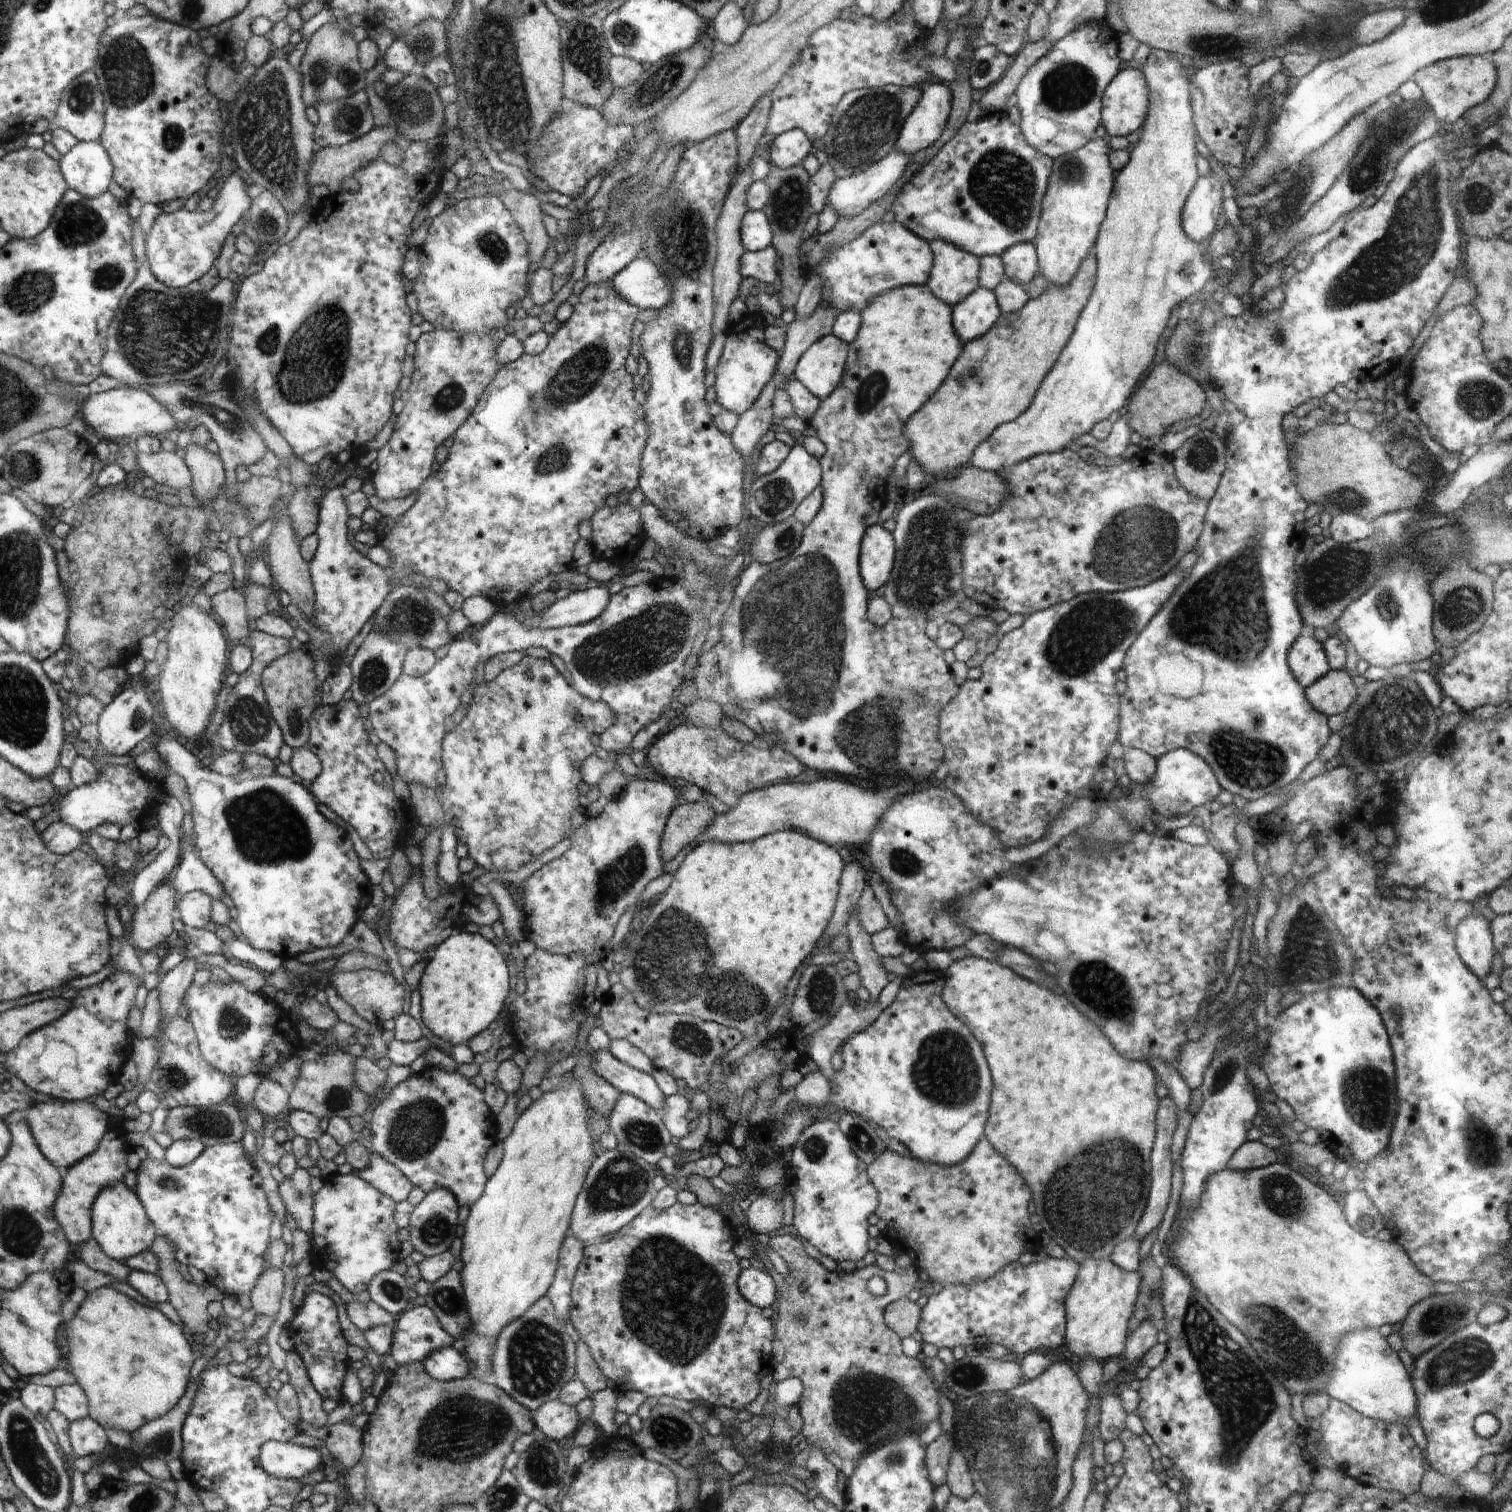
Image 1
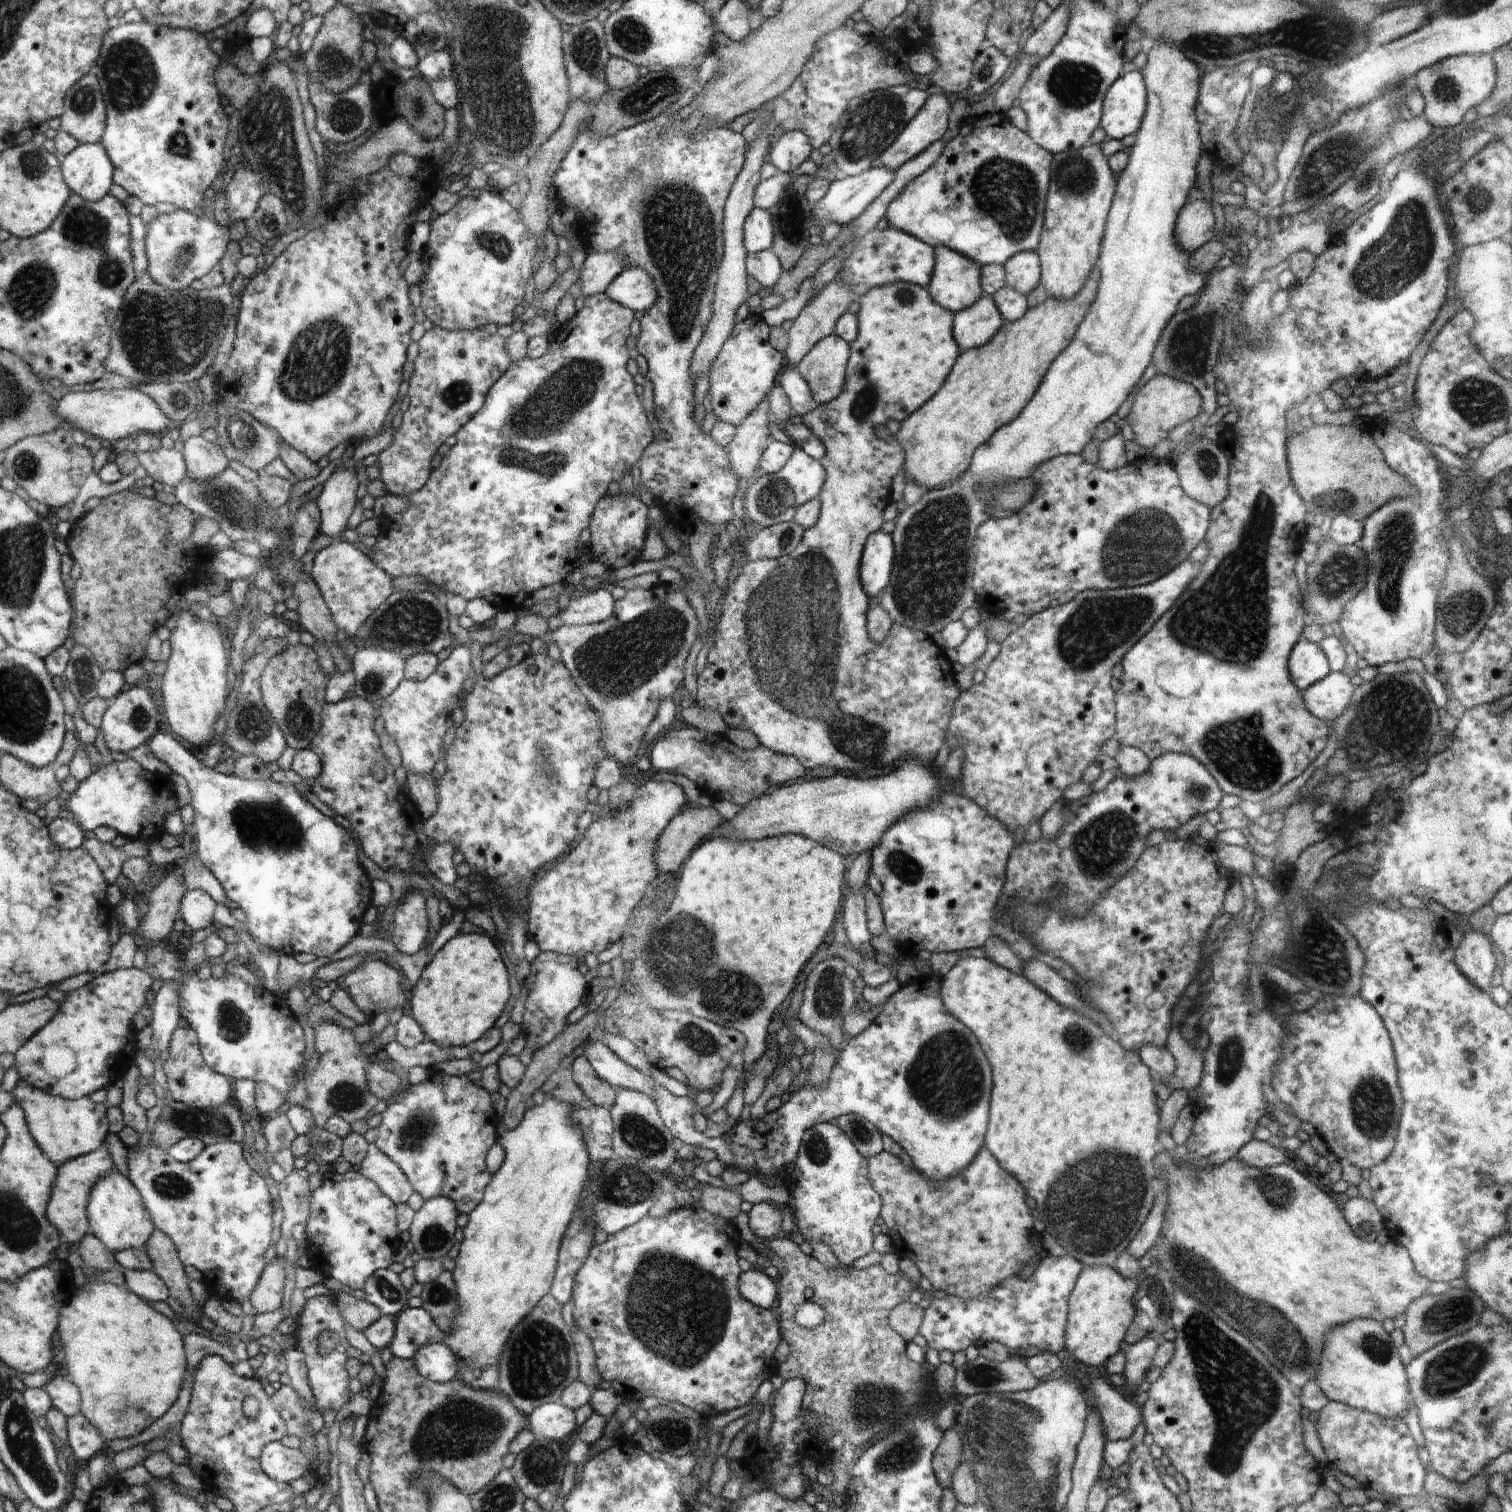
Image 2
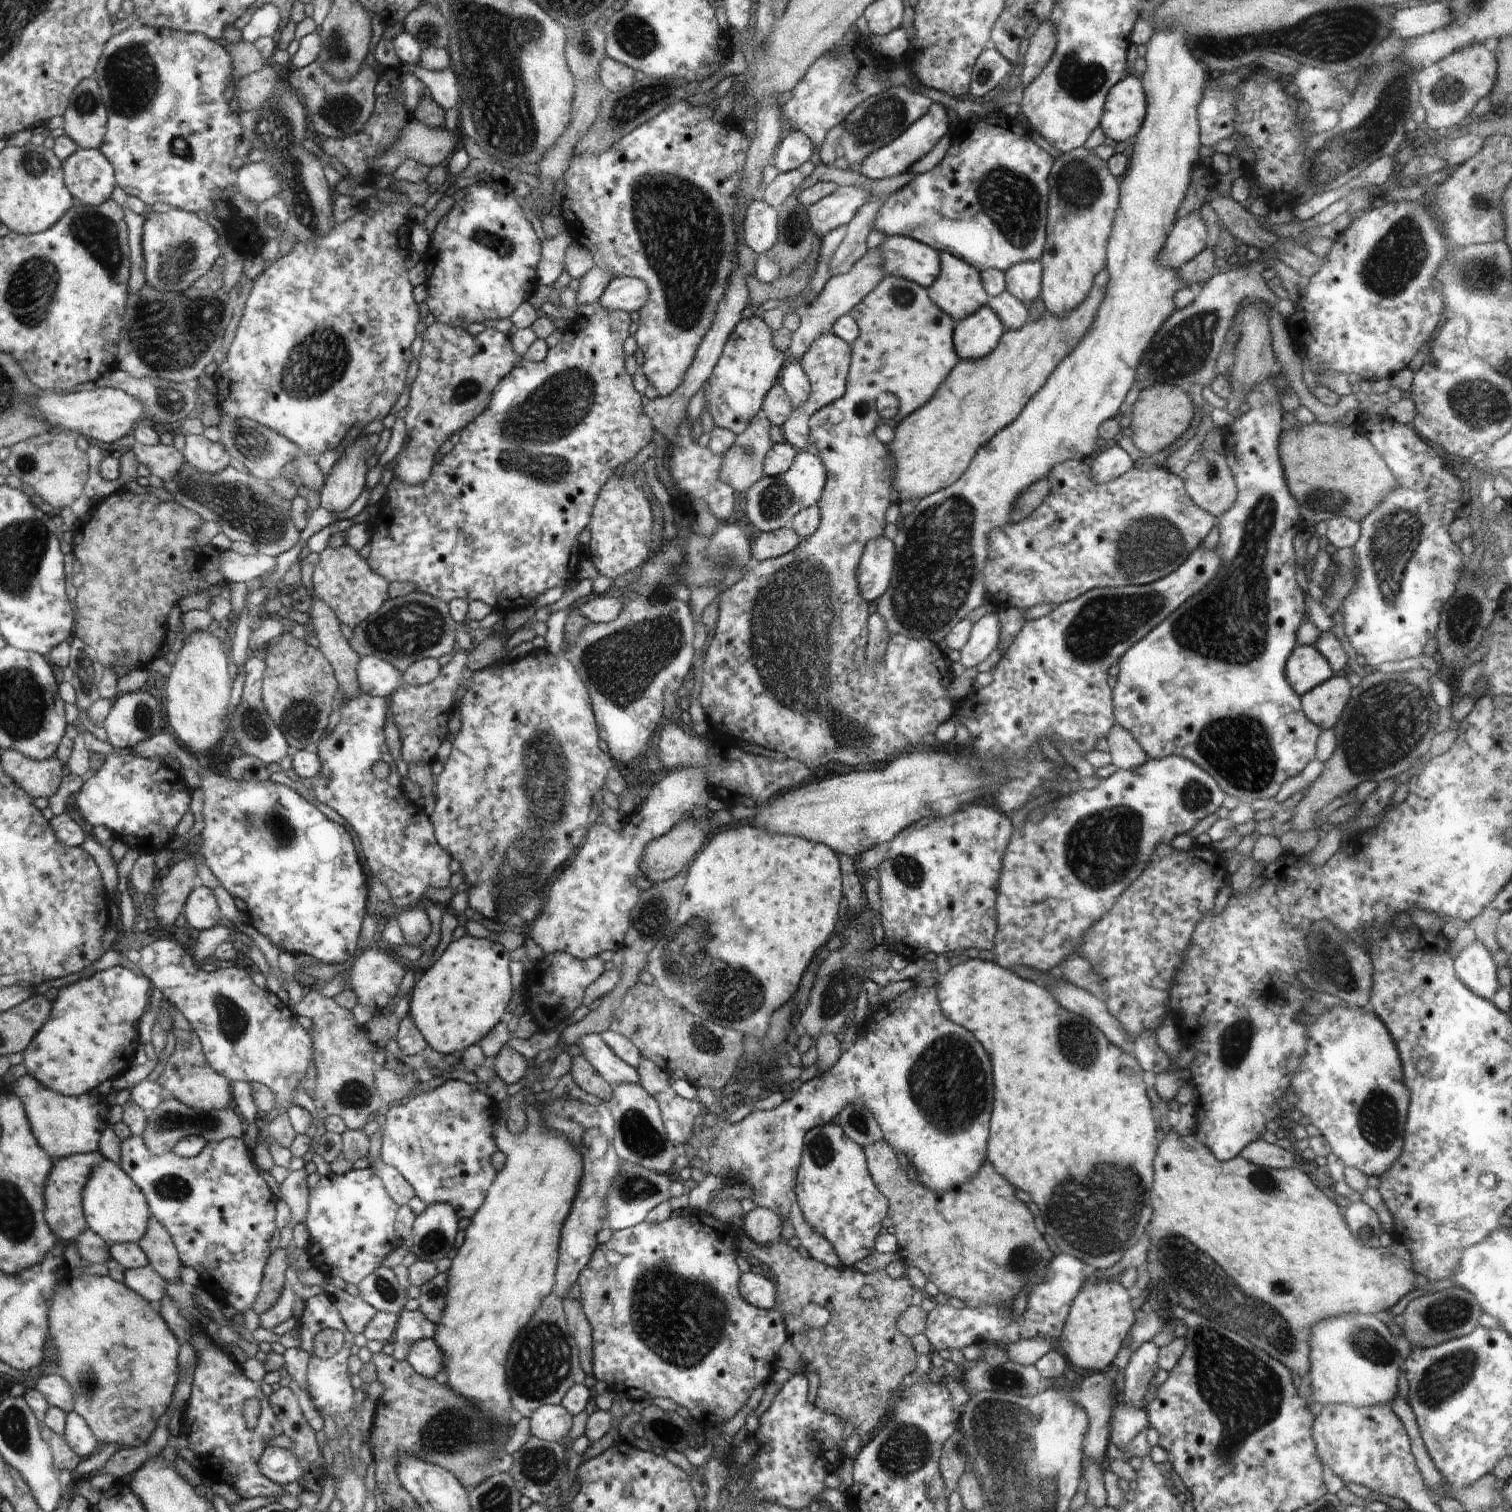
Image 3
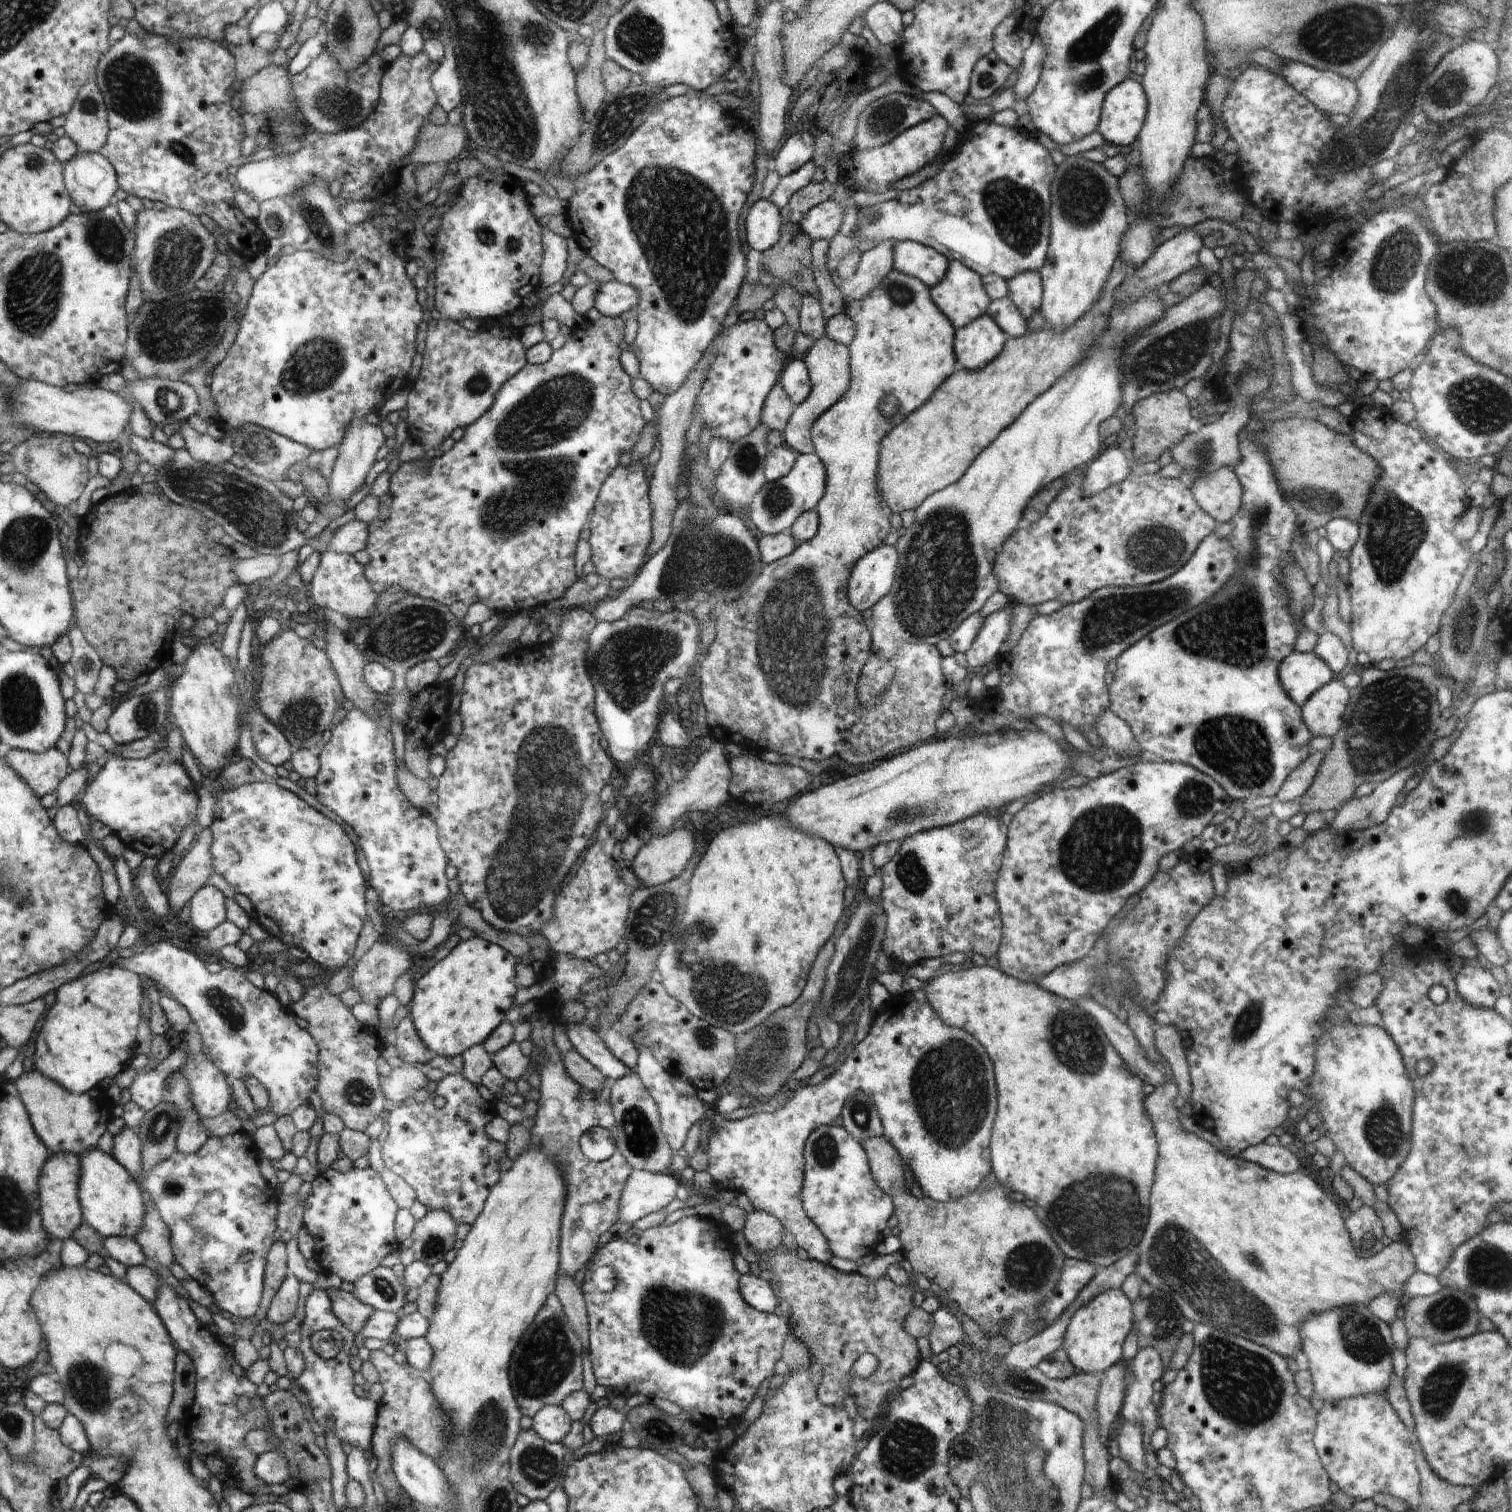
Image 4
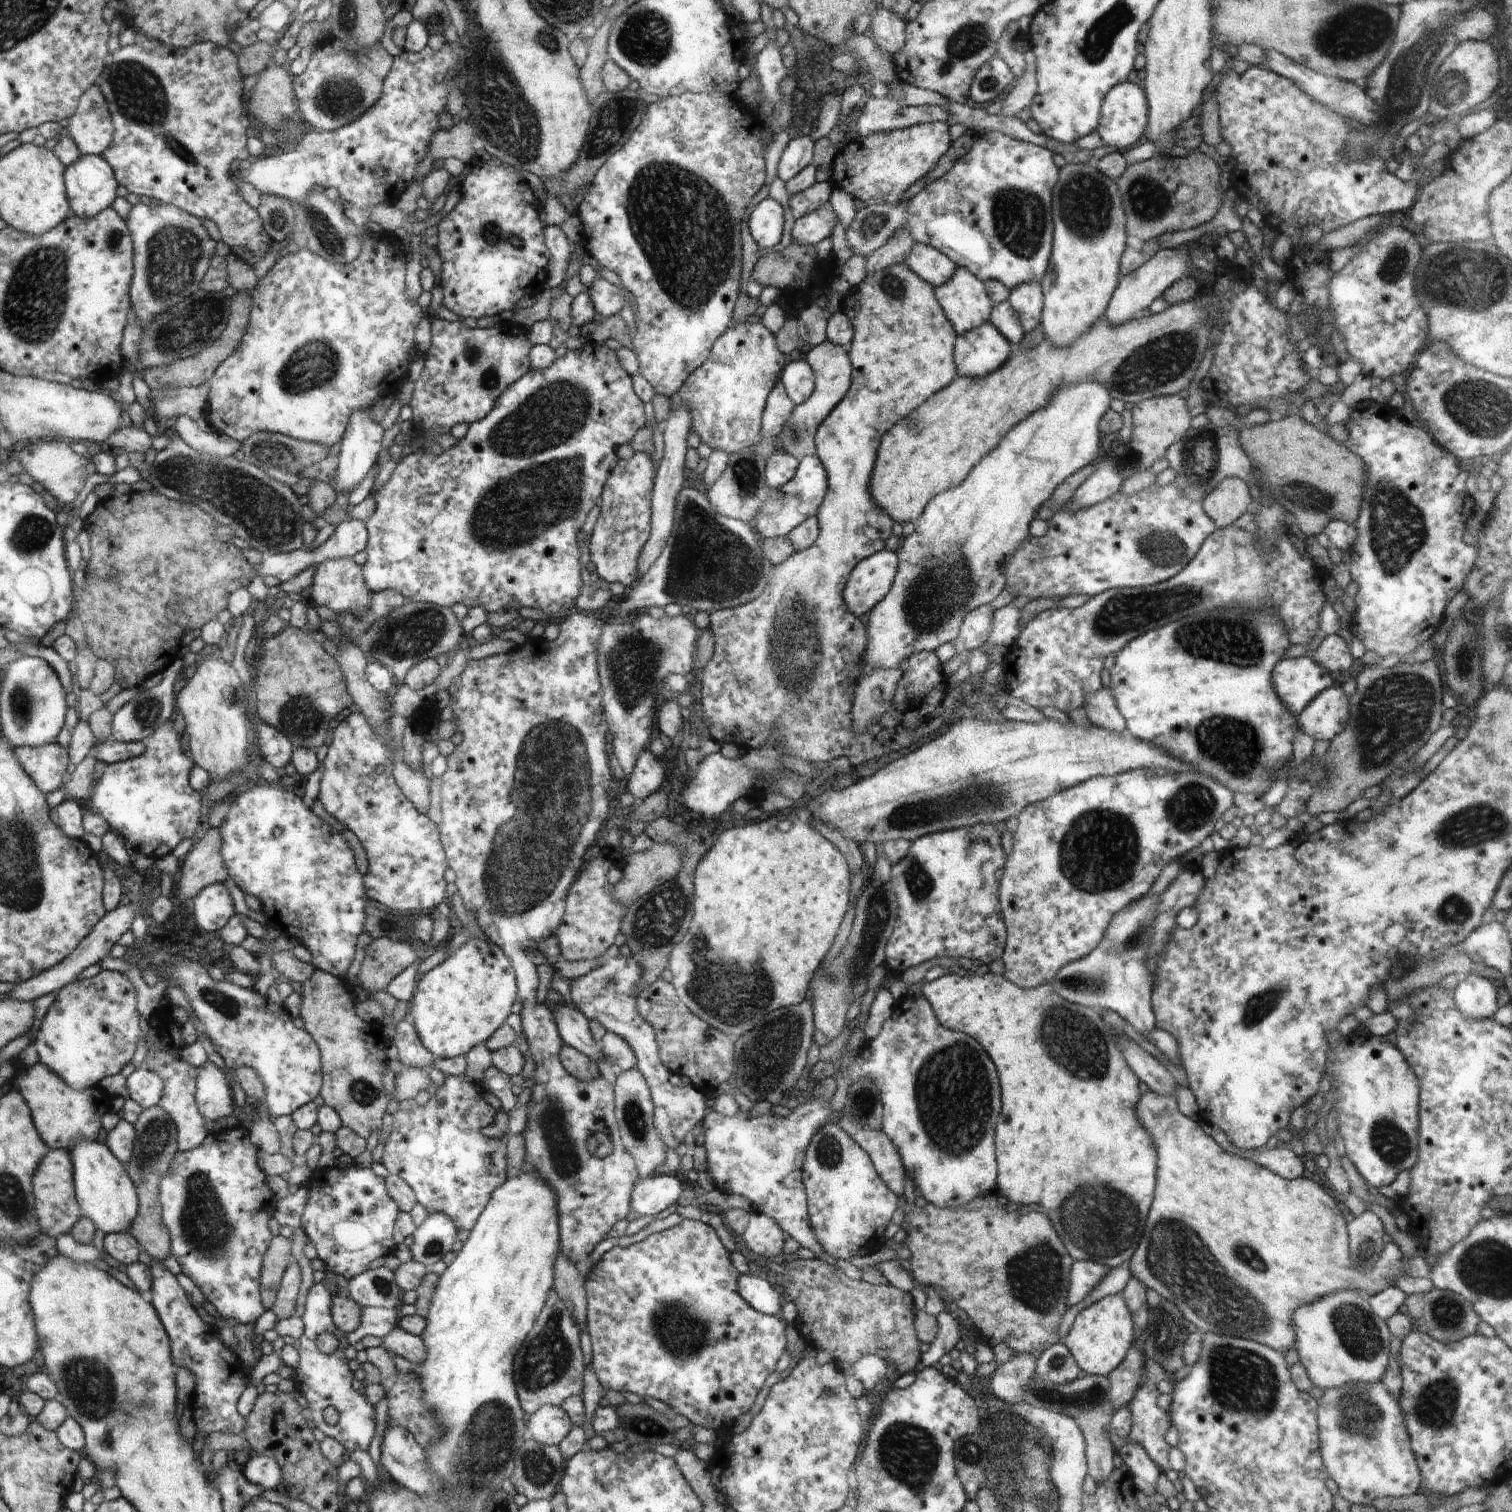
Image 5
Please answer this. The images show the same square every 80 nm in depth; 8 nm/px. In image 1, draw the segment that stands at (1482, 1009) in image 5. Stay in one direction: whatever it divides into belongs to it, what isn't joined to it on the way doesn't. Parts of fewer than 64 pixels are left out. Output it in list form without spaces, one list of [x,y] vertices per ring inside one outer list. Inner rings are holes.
[[[1469,916],[1456,928],[1455,947],[1460,960],[1480,980],[1486,980],[1492,970],[1494,945],[1492,944],[1491,923],[1483,916]]]

